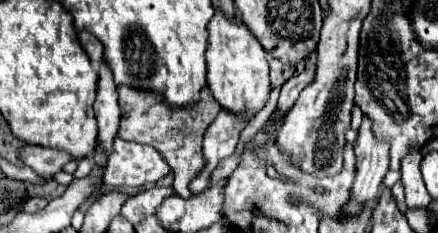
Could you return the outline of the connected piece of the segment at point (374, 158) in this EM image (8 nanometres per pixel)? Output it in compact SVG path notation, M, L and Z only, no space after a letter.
M363 118L357 142L357 176L351 190L351 200L345 204L345 214L357 214L367 200L377 198L381 192L381 182L389 170L389 144L377 142L371 132L369 118Z

